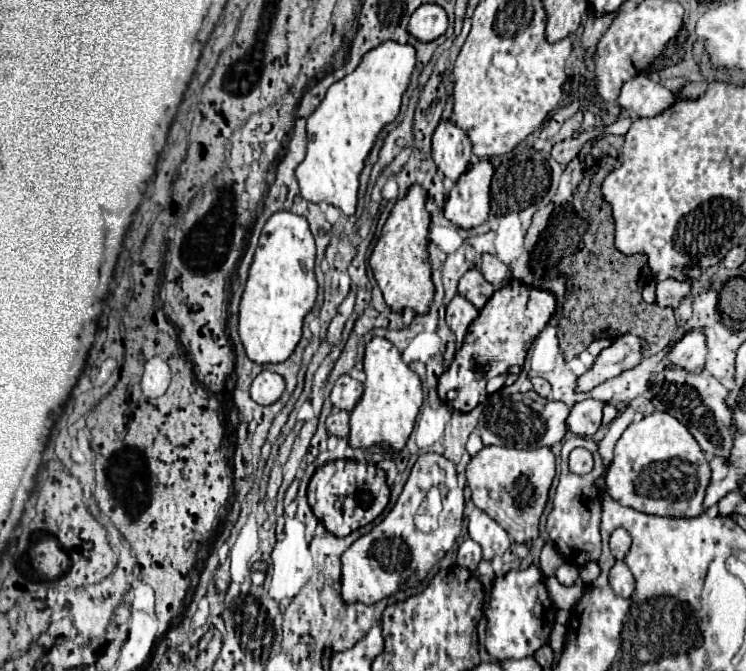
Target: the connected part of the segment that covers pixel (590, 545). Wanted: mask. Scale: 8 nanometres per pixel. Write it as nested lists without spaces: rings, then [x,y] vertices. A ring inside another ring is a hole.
[[[570,437],[562,445],[562,457],[560,457],[560,481],[556,487],[556,497],[552,511],[546,519],[546,531],[556,545],[558,553],[564,557],[564,563],[584,567],[590,561],[598,561],[600,557],[600,517],[602,517],[602,491],[596,487],[594,479],[600,475],[606,475],[606,465],[598,453],[598,443],[584,437]],[[574,447],[586,447],[594,455],[594,469],[588,475],[574,475],[568,469],[568,455]]]

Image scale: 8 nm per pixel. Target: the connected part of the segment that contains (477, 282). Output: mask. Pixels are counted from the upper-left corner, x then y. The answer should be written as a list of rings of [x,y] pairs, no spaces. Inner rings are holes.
[[[470,269],[458,283],[458,293],[466,297],[476,309],[482,309],[486,301],[492,297],[494,287],[482,279],[482,273],[478,269]]]

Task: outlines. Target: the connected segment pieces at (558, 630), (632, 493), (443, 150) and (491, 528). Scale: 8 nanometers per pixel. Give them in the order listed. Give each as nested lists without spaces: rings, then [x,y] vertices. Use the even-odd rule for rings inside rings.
[[[556,625],[554,631],[552,631],[552,637],[550,637],[548,645],[550,645],[556,653],[562,653],[564,641],[566,641],[566,627],[564,627],[564,625]]]
[[[662,411],[628,425],[614,447],[614,461],[606,475],[606,491],[612,499],[624,507],[662,517],[696,517],[704,513],[702,499],[708,483],[710,467],[700,445],[686,425]],[[686,499],[688,511],[682,511],[680,503],[686,503]]]
[[[440,121],[432,137],[432,157],[436,167],[456,183],[472,165],[472,143],[462,129]]]
[[[472,509],[468,517],[468,531],[470,537],[482,547],[484,559],[502,557],[504,551],[512,545],[510,535],[480,509]]]

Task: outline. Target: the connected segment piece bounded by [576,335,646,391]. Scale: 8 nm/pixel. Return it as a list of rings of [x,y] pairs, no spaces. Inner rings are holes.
[[[636,335],[618,337],[608,349],[604,349],[596,357],[596,363],[592,365],[592,369],[578,379],[576,391],[590,391],[596,385],[640,365],[644,359],[642,355],[644,349],[646,349],[646,341],[642,337],[636,337]]]

